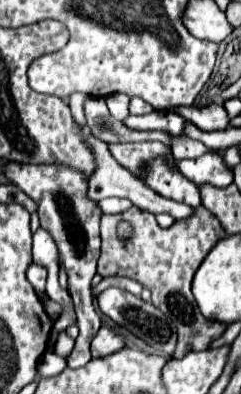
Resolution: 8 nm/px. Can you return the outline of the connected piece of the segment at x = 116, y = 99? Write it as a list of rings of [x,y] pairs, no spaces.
[[[123,93],[109,95],[107,107],[109,107],[109,111],[111,111],[111,115],[113,115],[115,119],[123,121],[123,119],[129,115],[129,97],[123,95]]]

